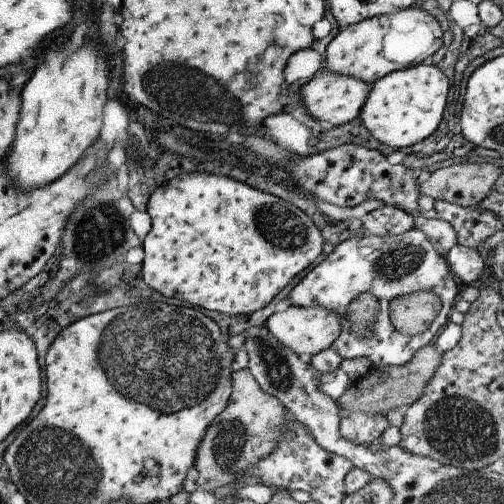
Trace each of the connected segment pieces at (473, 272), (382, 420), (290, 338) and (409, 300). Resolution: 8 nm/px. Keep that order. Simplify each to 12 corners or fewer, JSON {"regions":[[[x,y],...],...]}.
{"regions":[[[453,246],[445,254],[463,286],[483,282],[475,248]],[[339,412],[341,436],[373,444],[389,428],[383,412]],[[287,308],[267,318],[273,338],[299,358],[341,336],[337,312]],[[433,292],[391,300],[389,318],[399,334],[429,330],[441,302]]]}

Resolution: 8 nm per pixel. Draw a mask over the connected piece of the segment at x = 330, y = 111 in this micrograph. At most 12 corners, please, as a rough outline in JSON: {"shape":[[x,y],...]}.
{"shape":[[323,72],[299,88],[317,128],[359,118],[371,86]]}

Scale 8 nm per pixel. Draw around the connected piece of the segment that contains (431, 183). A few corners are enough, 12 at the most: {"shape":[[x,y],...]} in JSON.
{"shape":[[459,162],[431,172],[419,194],[469,208],[503,170]]}

